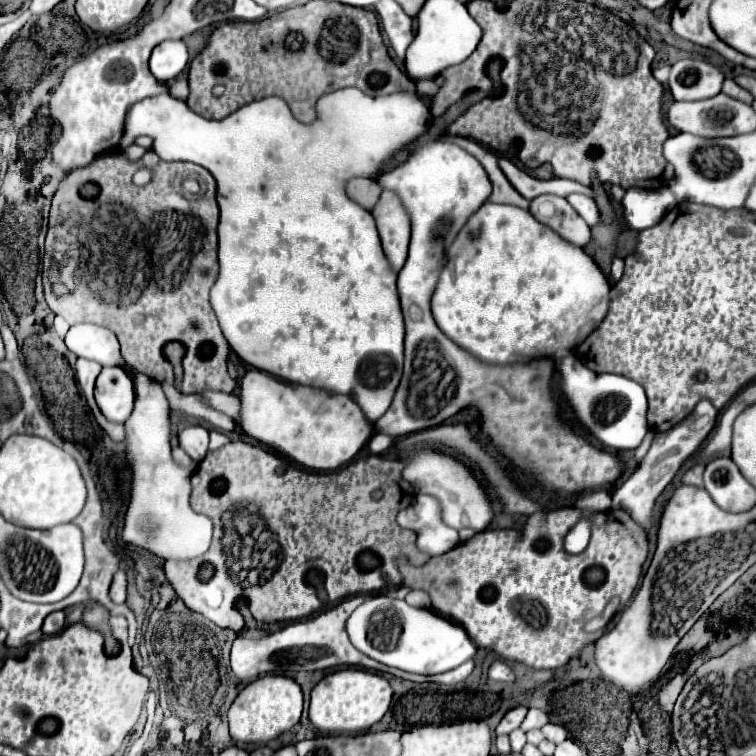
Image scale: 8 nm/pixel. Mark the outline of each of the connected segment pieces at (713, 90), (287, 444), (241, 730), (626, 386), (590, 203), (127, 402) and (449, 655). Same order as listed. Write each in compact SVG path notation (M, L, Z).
M679 60L671 66L669 88L675 100L705 100L721 92L723 74L703 60Z
M249 370L239 386L241 428L261 444L279 448L297 464L311 470L345 466L371 436L371 422L349 396L277 380L261 370Z
M277 674L261 676L237 694L235 702L227 712L231 738L235 742L267 744L269 740L275 740L279 734L291 730L299 722L301 710L303 710L303 692L295 680Z
M565 356L555 362L561 380L559 388L575 412L579 424L595 436L605 448L611 450L635 450L645 434L649 432L645 414L647 414L647 396L645 390L619 374L595 374L583 366L575 356Z
M571 194L567 196L567 202L577 210L577 214L589 224L589 226L595 226L599 222L599 210L597 210L597 204L595 200L591 200L589 196L583 196L583 194Z
M119 366L103 368L95 384L95 400L107 420L125 422L133 412L135 400L131 376Z
M377 594L373 600L355 608L347 620L347 634L357 650L369 658L415 674L441 674L457 668L477 654L475 644L461 624L455 624L431 610L413 608L405 600Z

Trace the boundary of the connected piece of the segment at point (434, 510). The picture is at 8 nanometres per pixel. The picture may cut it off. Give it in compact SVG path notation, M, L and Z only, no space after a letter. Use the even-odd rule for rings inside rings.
M419 494L417 502L397 514L397 524L417 534L417 546L447 546L451 550L459 544L457 530L439 520L439 502L433 496Z

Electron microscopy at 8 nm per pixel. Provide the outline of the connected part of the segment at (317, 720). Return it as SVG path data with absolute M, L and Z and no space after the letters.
M345 668L327 674L313 690L309 704L309 720L323 734L359 734L377 724L389 710L393 690L389 682L359 668Z

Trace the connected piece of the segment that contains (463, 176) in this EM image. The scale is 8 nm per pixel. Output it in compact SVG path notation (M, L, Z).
M425 140L415 146L415 150L409 154L407 160L395 162L385 172L379 174L375 180L381 190L391 190L399 196L401 204L405 206L409 218L411 218L411 244L409 244L409 258L405 266L399 272L397 288L401 298L401 308L405 316L405 372L401 378L401 384L397 388L397 394L393 398L391 408L375 422L375 428L383 434L389 434L393 438L401 438L431 426L441 424L443 420L451 418L459 410L467 406L477 406L483 416L483 432L491 438L491 442L501 450L503 456L511 458L515 466L523 470L531 470L535 478L547 488L557 490L559 494L573 494L583 492L589 488L603 488L611 486L619 474L621 474L621 462L603 450L593 448L583 436L575 434L567 426L563 426L557 418L557 406L551 398L551 376L553 376L553 360L541 358L527 364L511 364L511 366L493 366L483 364L481 360L475 360L469 352L459 348L455 342L451 342L435 324L429 308L431 294L435 290L439 270L445 264L445 248L455 240L459 228L469 220L469 216L489 198L491 194L491 180L485 172L485 168L471 156L467 150L459 148L453 142L445 140Z

